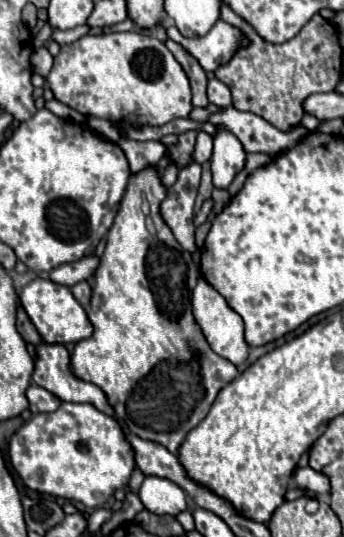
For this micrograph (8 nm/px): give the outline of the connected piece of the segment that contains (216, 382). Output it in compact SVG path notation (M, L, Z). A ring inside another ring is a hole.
M154 167L130 177L114 225L108 231L108 243L100 259L100 267L94 275L96 285L92 289L92 303L88 309L94 333L76 343L70 355L70 367L78 379L94 383L104 391L114 409L114 417L120 419L132 435L160 443L176 455L188 431L206 417L220 389L226 387L238 371L228 359L212 351L200 325L192 319L192 289L196 287L200 271L192 261L192 255L178 245L160 217L160 203L164 197L166 189L162 187Z

